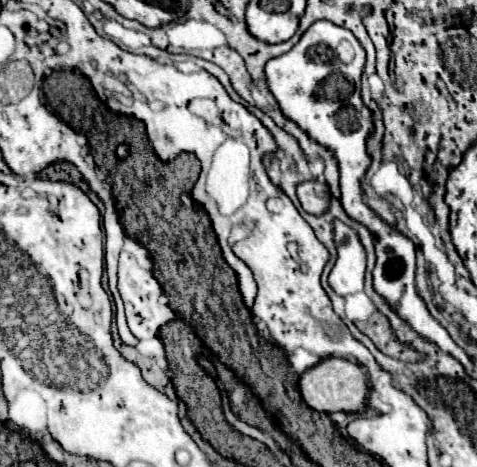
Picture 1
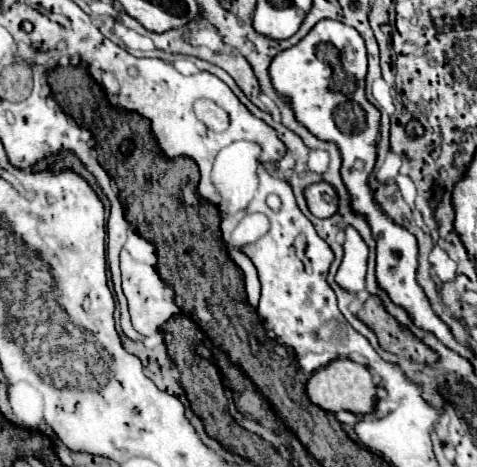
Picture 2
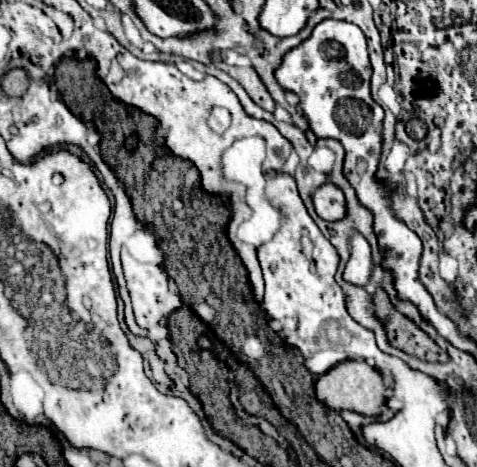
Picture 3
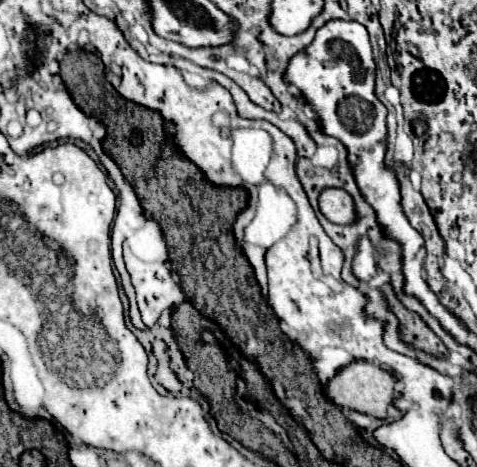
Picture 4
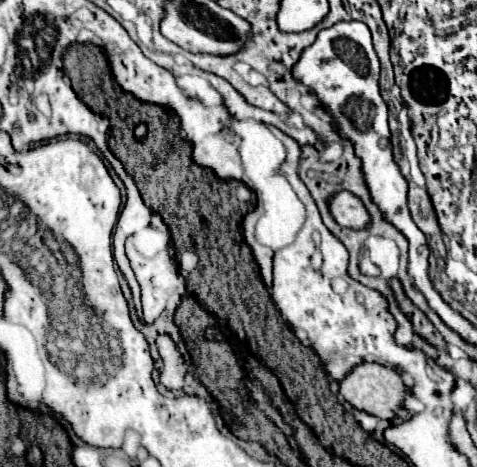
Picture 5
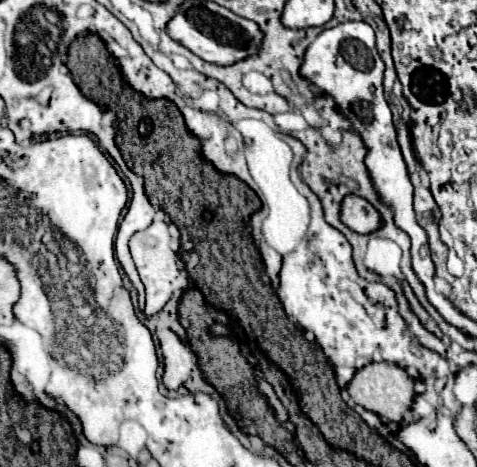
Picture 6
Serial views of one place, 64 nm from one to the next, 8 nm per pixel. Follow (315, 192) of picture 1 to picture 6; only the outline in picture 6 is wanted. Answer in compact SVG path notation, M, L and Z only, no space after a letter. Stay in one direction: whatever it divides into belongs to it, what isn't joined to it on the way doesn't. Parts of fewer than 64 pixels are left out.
M348 194L340 204L340 220L358 234L370 234L380 228L380 214L364 198Z

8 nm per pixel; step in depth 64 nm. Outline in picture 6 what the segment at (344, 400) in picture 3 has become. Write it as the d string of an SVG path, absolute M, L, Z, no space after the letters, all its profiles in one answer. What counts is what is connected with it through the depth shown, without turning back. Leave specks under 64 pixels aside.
M372 362L366 364L364 368L360 368L356 372L356 376L348 382L346 392L350 394L350 398L360 404L362 408L378 414L380 418L386 418L390 422L400 422L404 412L410 410L412 400L414 400L414 380L408 376L408 372L396 364L388 364L388 362Z

